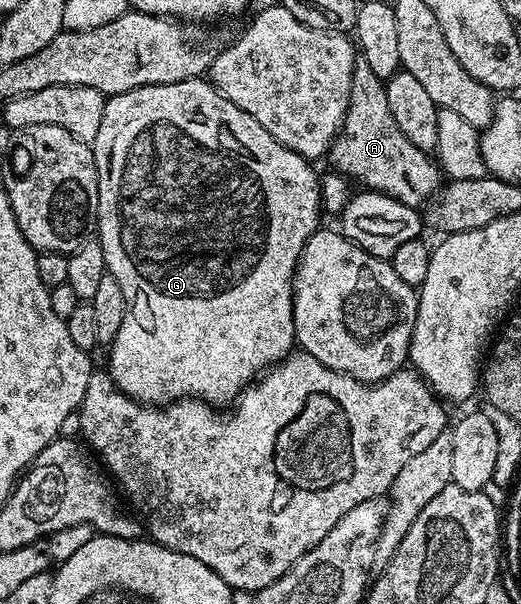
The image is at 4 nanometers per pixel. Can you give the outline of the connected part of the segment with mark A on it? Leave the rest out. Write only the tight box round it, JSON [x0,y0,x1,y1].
[329,61,444,209]

